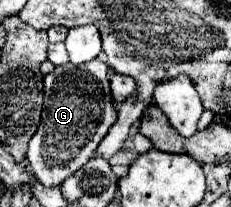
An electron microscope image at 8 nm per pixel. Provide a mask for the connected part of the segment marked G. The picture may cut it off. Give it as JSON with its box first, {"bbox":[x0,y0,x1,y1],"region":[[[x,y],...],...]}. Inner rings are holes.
{"bbox":[27,58,117,186],"region":[[[99,58],[87,62],[87,64],[63,64],[55,66],[53,72],[45,76],[45,102],[43,102],[43,116],[37,132],[33,134],[27,150],[27,160],[31,166],[33,176],[43,186],[61,186],[65,178],[69,178],[75,170],[79,170],[85,162],[89,162],[95,156],[95,148],[111,128],[111,124],[117,120],[117,108],[113,104],[111,92],[109,92],[109,66],[101,62]]]}

